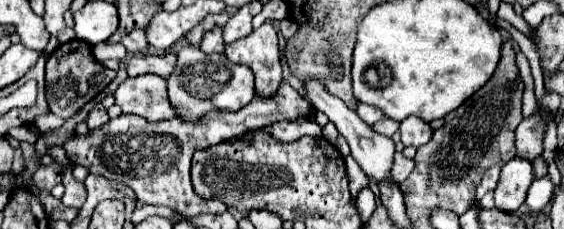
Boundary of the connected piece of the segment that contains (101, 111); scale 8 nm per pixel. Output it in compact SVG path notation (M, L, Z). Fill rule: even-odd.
M98 103L98 105L90 111L90 115L88 115L88 119L86 119L86 125L88 125L88 129L96 129L98 125L102 127L108 119L110 119L110 117L108 117L106 109L102 107L102 103Z

